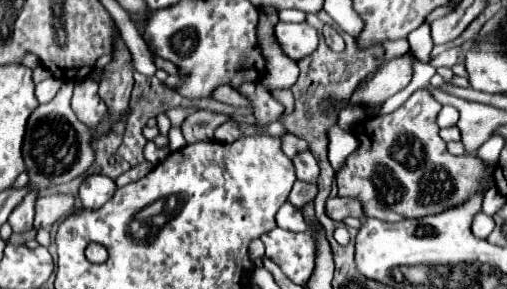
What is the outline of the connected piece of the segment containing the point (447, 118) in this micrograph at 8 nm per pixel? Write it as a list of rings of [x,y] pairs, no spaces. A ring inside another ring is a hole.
[[[445,105],[437,117],[437,123],[439,123],[439,128],[451,127],[459,121],[459,111],[451,105]]]

